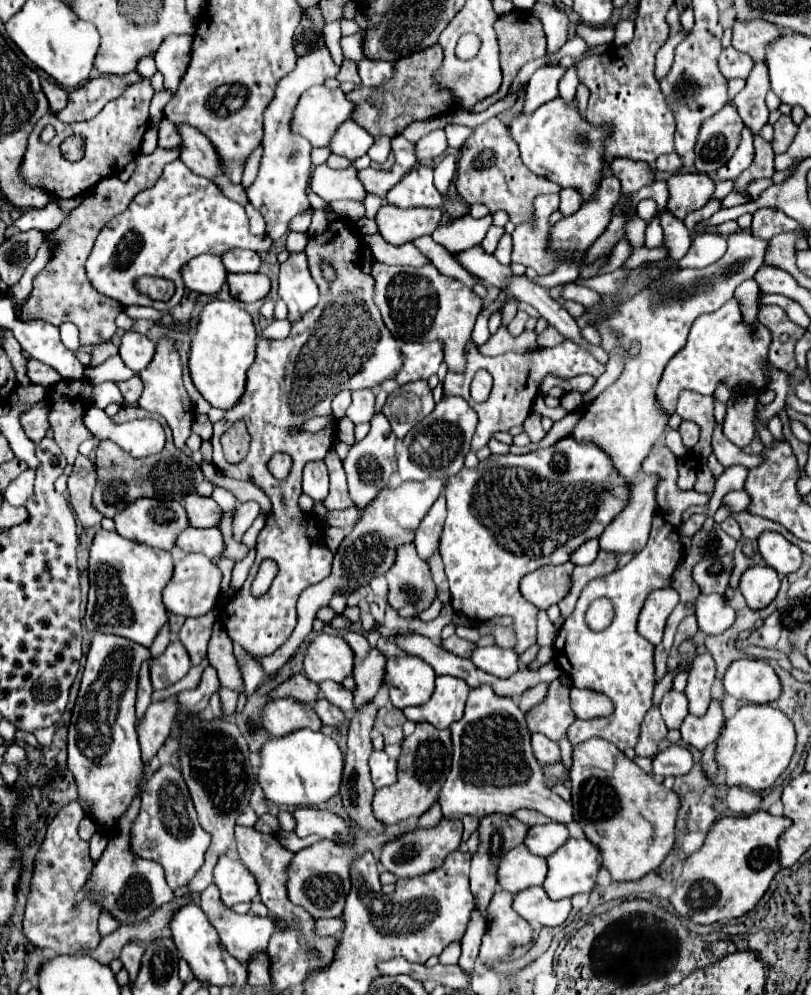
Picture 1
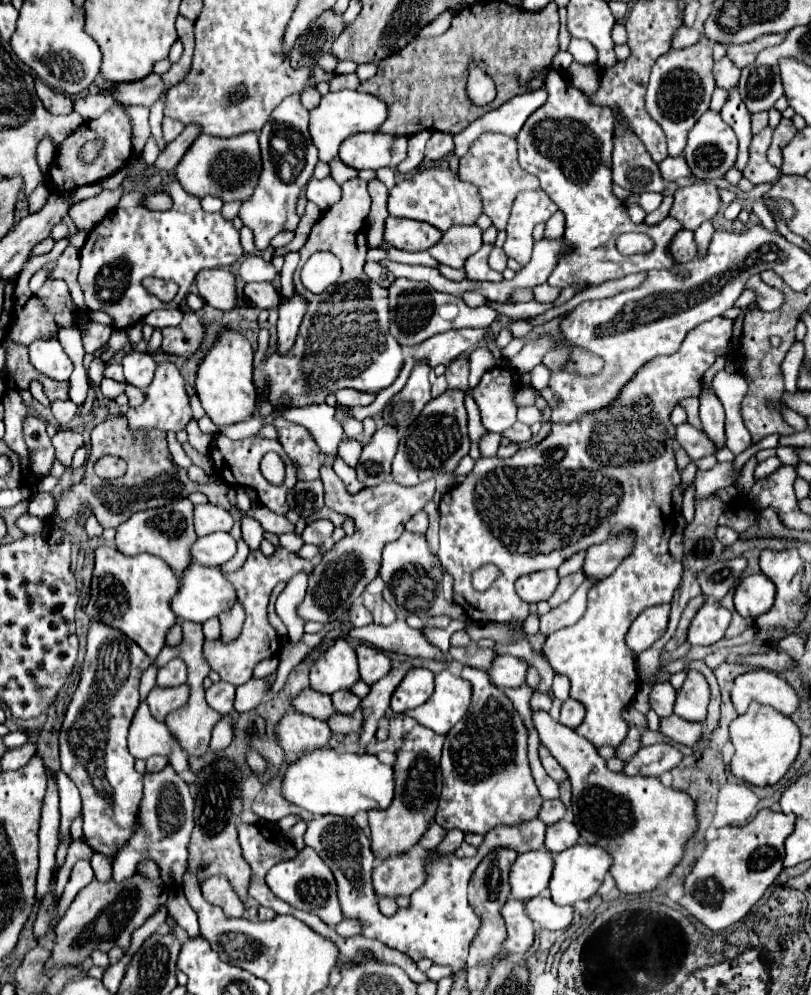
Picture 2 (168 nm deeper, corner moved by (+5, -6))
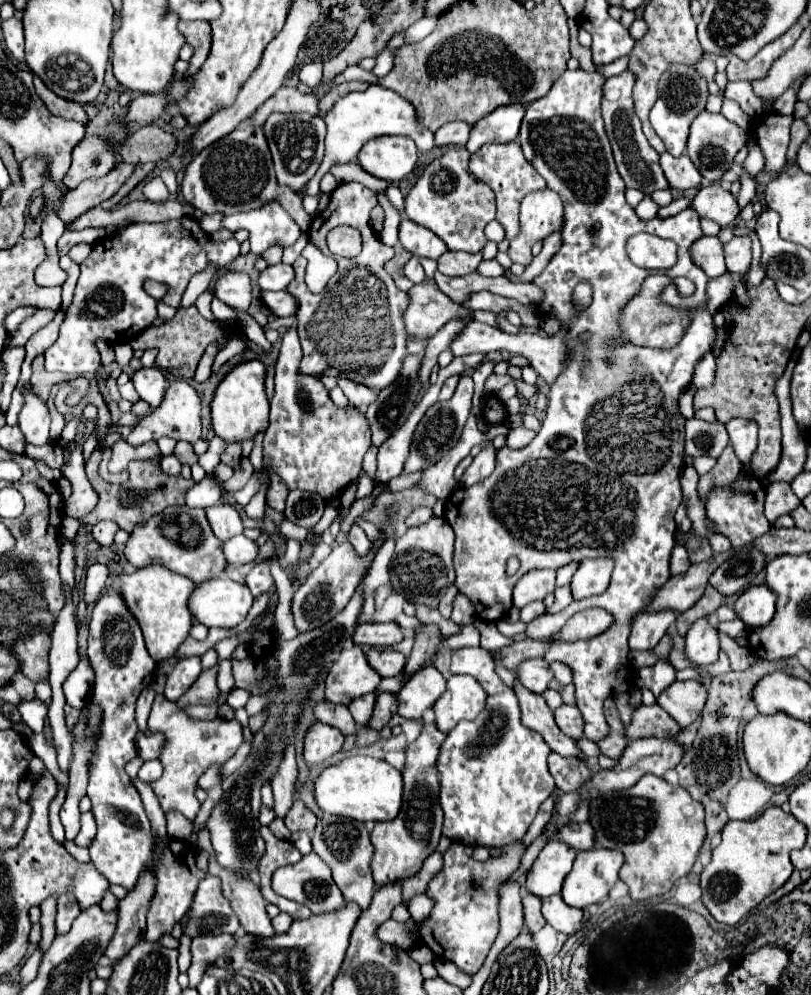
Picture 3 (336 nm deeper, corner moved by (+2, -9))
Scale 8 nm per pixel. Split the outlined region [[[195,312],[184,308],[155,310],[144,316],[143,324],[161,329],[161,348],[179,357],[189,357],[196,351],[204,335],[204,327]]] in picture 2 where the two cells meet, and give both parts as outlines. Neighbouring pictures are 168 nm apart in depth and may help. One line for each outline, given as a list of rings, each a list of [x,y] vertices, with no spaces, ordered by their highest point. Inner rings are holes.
[[[184,308],[155,310],[155,312],[144,316],[142,323],[149,324],[158,329],[173,327],[181,325],[182,319],[184,319],[184,313]]]
[[[185,310],[181,325],[161,328],[161,348],[179,357],[189,357],[196,351],[204,335],[204,327],[195,312]]]

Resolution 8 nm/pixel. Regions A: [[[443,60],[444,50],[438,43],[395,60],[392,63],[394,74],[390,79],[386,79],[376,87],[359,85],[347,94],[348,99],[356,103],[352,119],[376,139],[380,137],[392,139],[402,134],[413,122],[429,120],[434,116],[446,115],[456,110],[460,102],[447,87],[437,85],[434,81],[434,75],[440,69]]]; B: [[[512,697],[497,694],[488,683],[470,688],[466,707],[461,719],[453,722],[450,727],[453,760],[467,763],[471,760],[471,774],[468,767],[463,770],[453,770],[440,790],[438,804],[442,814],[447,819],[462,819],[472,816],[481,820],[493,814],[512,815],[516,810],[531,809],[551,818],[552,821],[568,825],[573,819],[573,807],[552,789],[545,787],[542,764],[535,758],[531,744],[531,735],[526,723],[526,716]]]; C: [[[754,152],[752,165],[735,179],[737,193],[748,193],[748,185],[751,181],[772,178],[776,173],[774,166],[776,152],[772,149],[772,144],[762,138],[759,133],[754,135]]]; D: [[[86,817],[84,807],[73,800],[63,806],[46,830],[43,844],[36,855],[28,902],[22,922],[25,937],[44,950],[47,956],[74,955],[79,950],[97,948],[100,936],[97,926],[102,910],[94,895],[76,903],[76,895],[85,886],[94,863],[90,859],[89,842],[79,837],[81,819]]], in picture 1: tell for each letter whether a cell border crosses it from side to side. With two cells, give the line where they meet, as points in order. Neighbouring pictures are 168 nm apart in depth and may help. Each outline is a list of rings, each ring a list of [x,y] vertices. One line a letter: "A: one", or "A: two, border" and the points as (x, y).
A: one
B: one
C: one
D: one

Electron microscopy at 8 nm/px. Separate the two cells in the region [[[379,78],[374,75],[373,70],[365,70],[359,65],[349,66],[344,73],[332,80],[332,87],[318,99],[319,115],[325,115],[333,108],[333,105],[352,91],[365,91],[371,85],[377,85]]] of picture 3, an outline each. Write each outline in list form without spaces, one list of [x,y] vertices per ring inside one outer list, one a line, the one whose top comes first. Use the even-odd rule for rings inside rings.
[[[359,65],[349,66],[345,69],[344,73],[336,76],[335,80],[332,80],[332,84],[339,85],[343,82],[350,81],[362,81],[368,83],[368,85],[377,85],[379,78],[374,75],[373,70],[365,70]]]
[[[350,81],[350,82],[343,82],[339,85],[332,84],[332,87],[328,89],[327,92],[318,99],[318,108],[319,108],[319,115],[321,117],[325,117],[325,115],[333,108],[333,105],[352,91],[365,91],[367,87],[369,87],[368,83],[363,83],[362,81]]]

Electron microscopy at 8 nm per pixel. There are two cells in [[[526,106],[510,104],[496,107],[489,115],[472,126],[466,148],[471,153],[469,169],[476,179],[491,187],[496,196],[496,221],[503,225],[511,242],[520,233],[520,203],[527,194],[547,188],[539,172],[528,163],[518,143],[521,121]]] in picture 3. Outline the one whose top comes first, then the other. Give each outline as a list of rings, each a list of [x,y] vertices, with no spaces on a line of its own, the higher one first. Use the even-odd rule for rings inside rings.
[[[510,104],[496,107],[489,115],[472,126],[466,143],[469,153],[475,153],[482,145],[504,144],[516,141],[525,115],[526,106]]]
[[[516,141],[504,144],[482,145],[471,154],[469,169],[476,179],[491,187],[496,196],[496,221],[503,225],[506,238],[511,242],[520,233],[520,203],[527,194],[547,188],[539,172],[528,163],[521,146]]]

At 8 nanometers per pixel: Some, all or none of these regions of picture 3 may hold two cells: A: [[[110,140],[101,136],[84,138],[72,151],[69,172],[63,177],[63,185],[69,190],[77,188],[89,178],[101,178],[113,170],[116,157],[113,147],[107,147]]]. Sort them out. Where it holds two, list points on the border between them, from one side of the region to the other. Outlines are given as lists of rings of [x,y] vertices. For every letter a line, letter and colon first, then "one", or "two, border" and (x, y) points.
A: one

